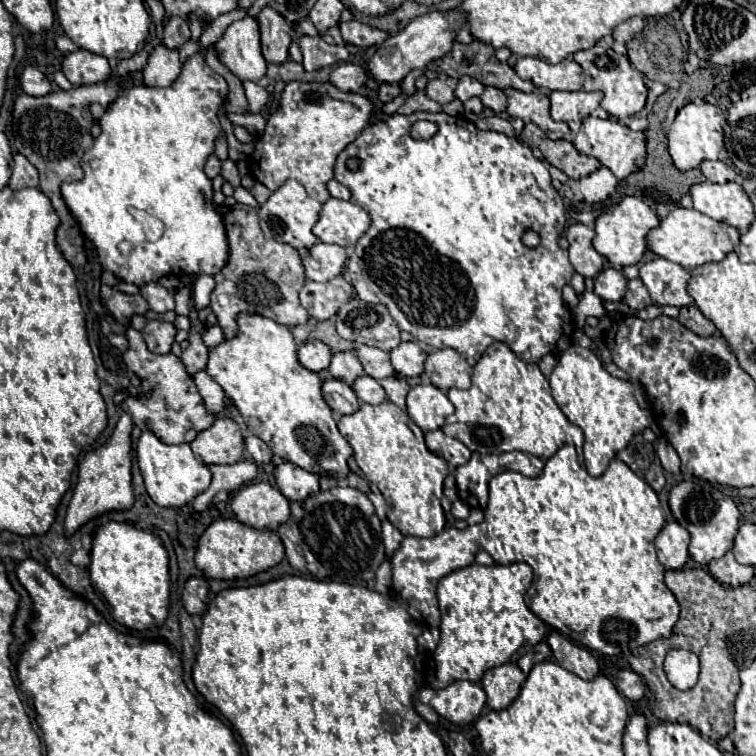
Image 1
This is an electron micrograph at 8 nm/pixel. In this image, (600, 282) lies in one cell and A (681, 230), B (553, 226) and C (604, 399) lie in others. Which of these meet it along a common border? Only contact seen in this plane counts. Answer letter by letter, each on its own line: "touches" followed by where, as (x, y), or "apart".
A: apart
B: apart
C: apart

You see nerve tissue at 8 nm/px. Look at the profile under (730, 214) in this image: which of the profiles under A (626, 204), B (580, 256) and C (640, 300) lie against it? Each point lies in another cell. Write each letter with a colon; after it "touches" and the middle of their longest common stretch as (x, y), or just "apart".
A: apart
B: apart
C: apart

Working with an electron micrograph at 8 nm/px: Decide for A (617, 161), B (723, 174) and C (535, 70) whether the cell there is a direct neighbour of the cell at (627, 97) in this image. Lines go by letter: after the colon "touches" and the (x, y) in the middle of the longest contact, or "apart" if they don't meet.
A: touches (617, 121)
B: apart
C: touches (581, 68)

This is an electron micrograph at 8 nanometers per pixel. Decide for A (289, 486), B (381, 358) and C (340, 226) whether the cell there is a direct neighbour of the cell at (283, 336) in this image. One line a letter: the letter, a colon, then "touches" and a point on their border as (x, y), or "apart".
A: touches (301, 466)
B: apart
C: apart

